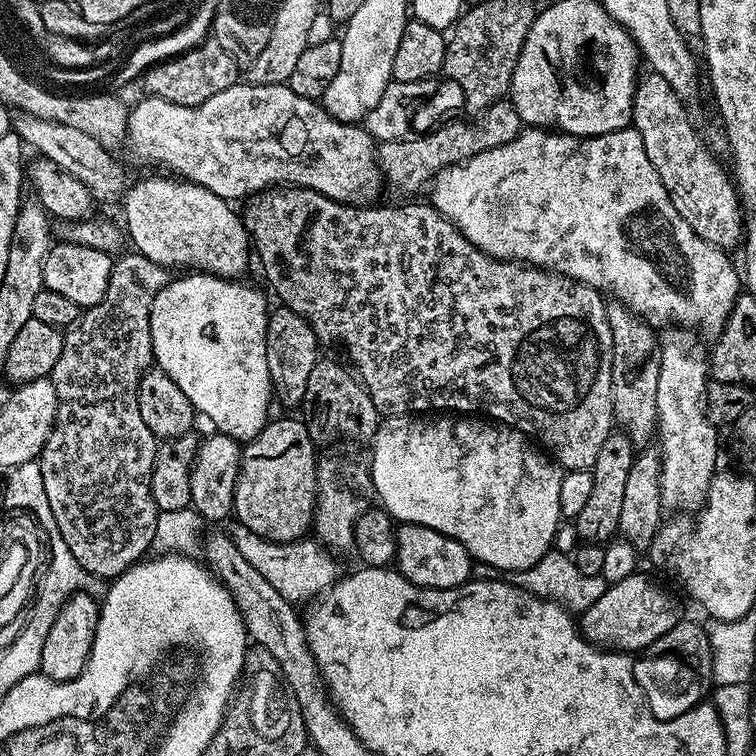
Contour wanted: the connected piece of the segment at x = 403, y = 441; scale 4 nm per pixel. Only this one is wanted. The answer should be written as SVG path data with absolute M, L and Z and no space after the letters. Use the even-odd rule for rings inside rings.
M409 414L391 417L375 436L370 484L393 521L438 530L462 542L473 561L501 568L504 574L534 566L553 547L556 529L562 523L558 502L562 468L537 450L533 441L517 428L468 414L436 414L431 418Z

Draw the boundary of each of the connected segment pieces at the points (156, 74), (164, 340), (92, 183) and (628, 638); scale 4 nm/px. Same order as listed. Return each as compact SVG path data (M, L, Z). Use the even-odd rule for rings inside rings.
M208 38L188 51L181 52L171 59L163 59L148 68L142 76L145 88L143 91L175 104L198 106L206 102L206 98L237 83L236 71L238 71L236 59L226 54L226 50L222 50L222 46L218 46L216 40Z
M184 274L181 280L176 278L169 279L168 285L162 290L158 290L158 294L154 298L154 306L150 310L150 338L152 339L152 355L154 357L155 367L161 368L174 383L178 386L178 390L182 390L182 394L186 394L186 398L190 398L190 402L195 406L197 413L200 413L206 419L212 422L212 428L217 432L231 436L235 440L247 442L253 440L260 431L263 430L267 423L268 402L272 400L272 379L270 378L270 370L266 366L266 326L268 325L268 316L262 314L256 308L244 308L244 304L240 300L228 300L228 296L224 292L240 292L244 288L244 280L237 278L235 280L220 280L219 283L214 282L213 277L207 274Z
M15 113L11 117L10 124L27 147L32 146L43 159L54 162L64 172L78 178L90 190L93 201L112 202L123 195L127 185L123 168L114 162L111 151L104 148L92 135L64 123L48 122L24 113Z
M635 572L622 578L620 582L608 584L602 597L581 613L578 626L584 636L593 642L612 645L619 651L642 652L672 630L679 619L677 602L662 589L657 589L642 572Z

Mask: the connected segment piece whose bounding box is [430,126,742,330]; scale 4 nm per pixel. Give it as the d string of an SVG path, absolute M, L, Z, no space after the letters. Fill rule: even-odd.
M635 126L619 128L613 132L607 132L601 136L589 136L577 139L574 136L566 136L563 132L555 130L541 130L529 127L521 130L504 144L499 144L488 150L482 150L473 156L467 156L457 164L451 164L440 169L435 176L431 177L430 189L432 197L430 203L437 208L458 231L471 242L478 250L482 250L488 256L496 260L510 260L522 264L531 264L533 268L544 268L548 272L557 272L560 276L568 276L583 284L588 284L601 294L613 292L615 299L626 305L631 312L636 313L641 320L648 321L653 326L679 326L689 330L695 328L723 329L725 321L736 297L742 290L742 276L732 265L732 260L727 251L717 248L715 244L706 242L692 229L674 210L674 202L658 174L658 170L652 165L652 160L644 149L644 139L640 137L640 129Z

